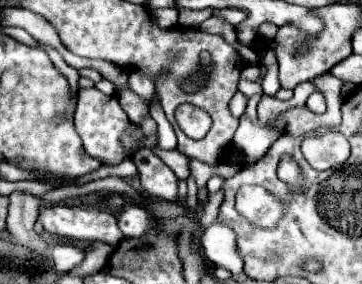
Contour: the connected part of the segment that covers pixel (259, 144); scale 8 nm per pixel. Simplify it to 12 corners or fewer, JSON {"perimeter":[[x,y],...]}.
{"perimeter":[[244,114],[234,144],[258,160],[279,138]]}

